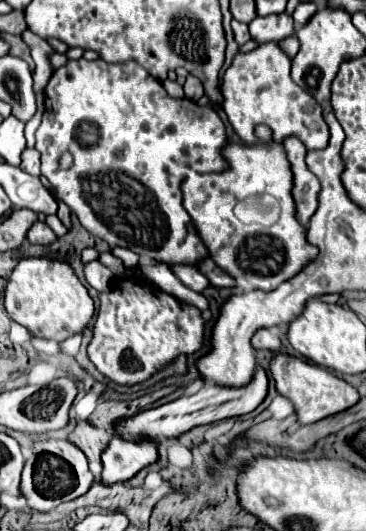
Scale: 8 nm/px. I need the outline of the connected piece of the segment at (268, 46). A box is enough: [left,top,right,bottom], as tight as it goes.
[222,43,330,151]

